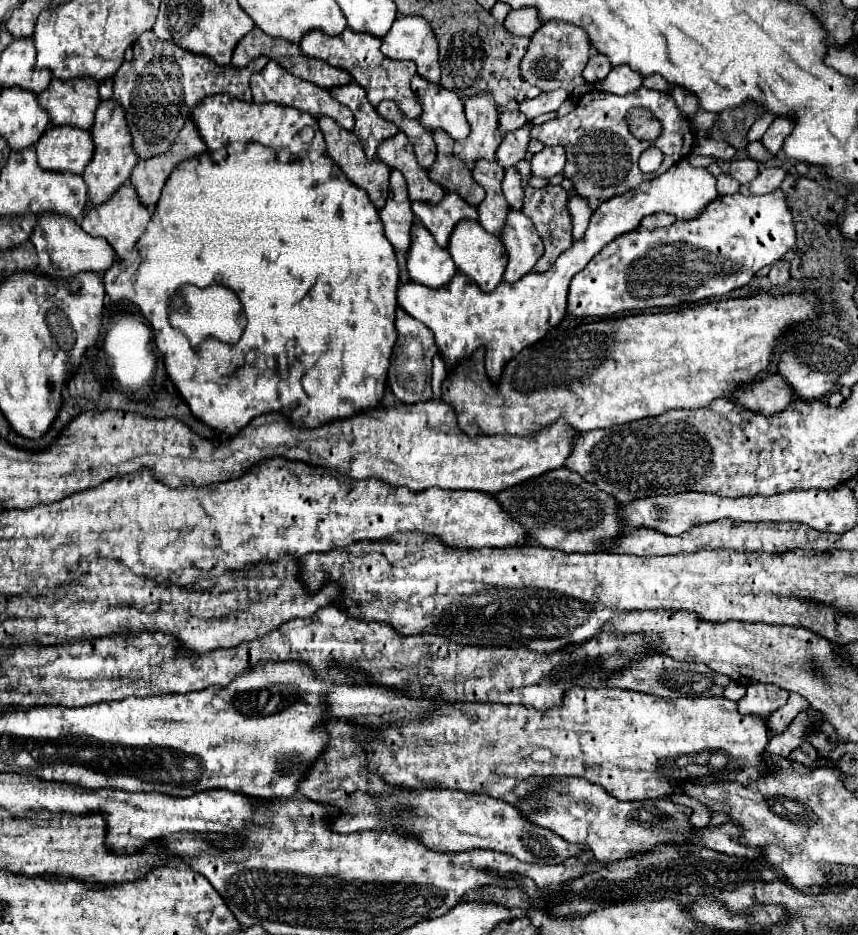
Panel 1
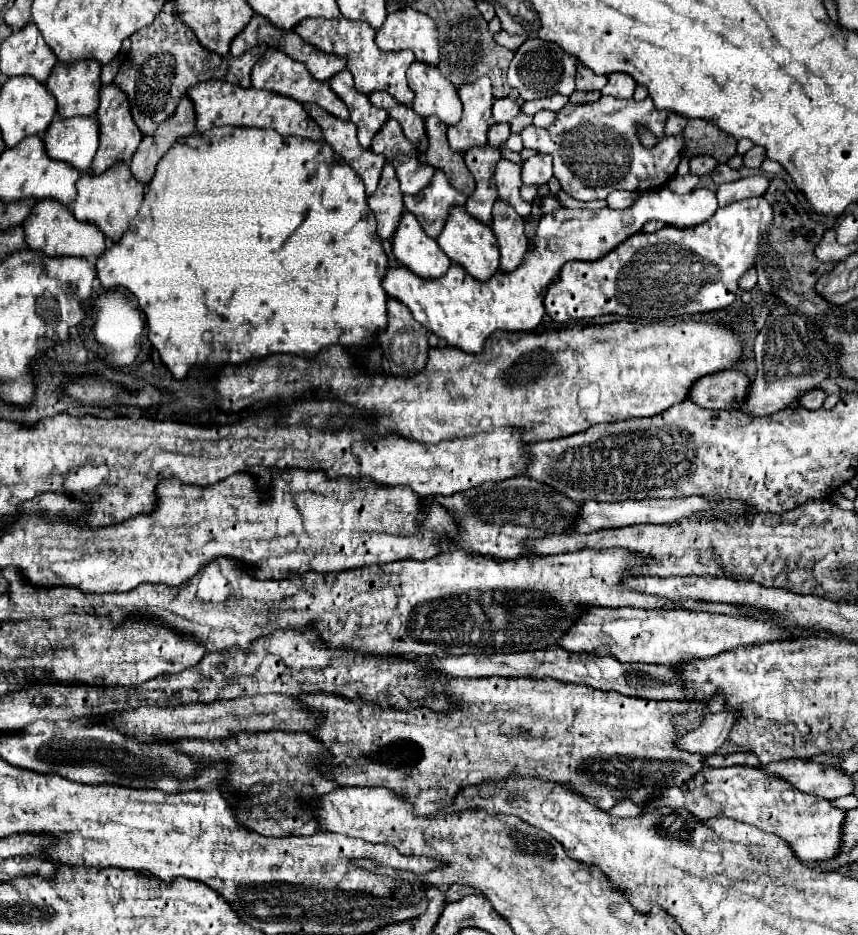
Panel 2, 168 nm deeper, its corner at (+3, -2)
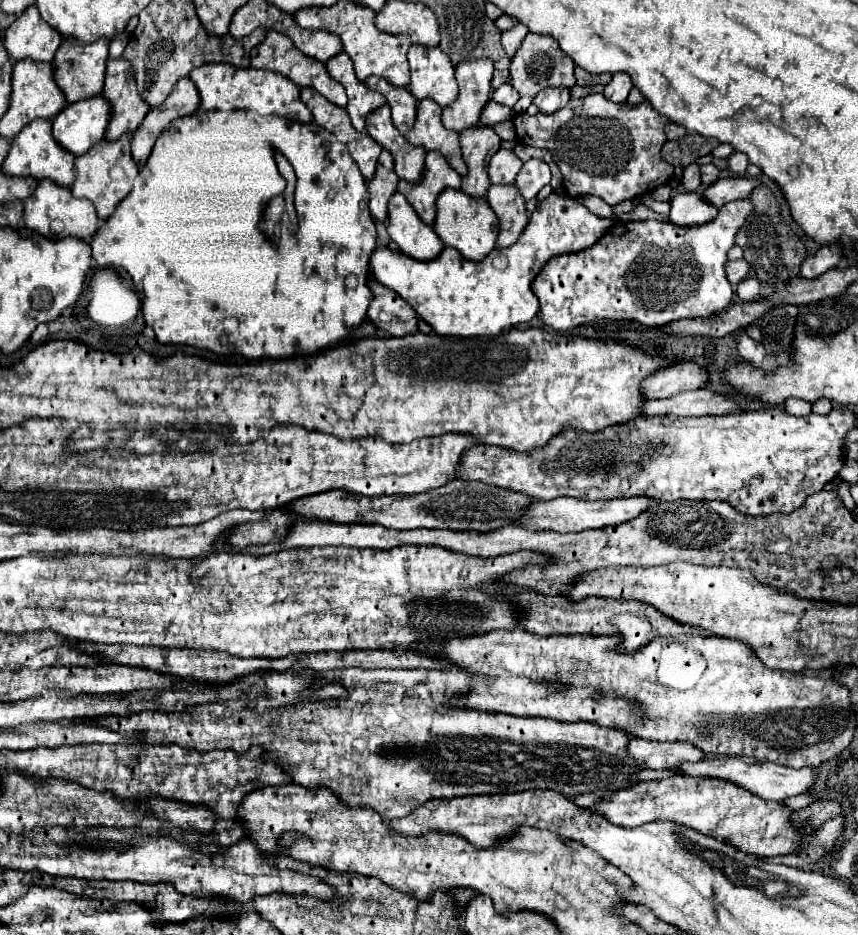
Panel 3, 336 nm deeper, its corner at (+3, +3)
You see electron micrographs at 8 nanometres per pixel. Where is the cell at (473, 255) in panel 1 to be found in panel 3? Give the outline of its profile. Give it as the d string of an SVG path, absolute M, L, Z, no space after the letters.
M445 189L437 199L437 219L433 225L439 239L457 251L469 261L483 261L497 241L497 217L485 199L473 199L463 191Z

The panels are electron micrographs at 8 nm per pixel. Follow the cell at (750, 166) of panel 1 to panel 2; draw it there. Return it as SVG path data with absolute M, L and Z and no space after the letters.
M717 164L717 168L711 172L711 180L715 182L715 184L725 184L725 182L735 182L735 180L739 180L741 176L739 176L739 172L737 170L733 170L733 168L729 168L727 164Z

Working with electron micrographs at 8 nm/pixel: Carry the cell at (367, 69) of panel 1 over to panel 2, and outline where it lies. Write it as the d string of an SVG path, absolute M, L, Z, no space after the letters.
M339 16L339 18L333 18L333 20L327 20L327 18L305 18L293 30L303 40L313 44L315 48L321 48L327 54L345 56L347 58L347 68L353 74L355 88L359 92L371 94L375 90L385 90L395 100L399 100L401 104L407 104L407 106L411 104L413 92L407 86L405 72L411 66L411 62L415 60L413 52L409 52L409 50L399 50L399 52L383 52L383 50L379 50L377 44L375 44L375 30L367 22L347 20L345 16Z

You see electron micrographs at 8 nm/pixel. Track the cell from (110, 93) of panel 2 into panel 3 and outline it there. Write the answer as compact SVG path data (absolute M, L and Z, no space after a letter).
M121 57L107 61L103 97L111 105L105 141L115 141L125 133L133 133L149 111L149 105L139 97L129 63Z

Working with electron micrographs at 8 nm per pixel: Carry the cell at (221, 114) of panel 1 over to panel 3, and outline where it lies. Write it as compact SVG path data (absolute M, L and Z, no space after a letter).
M215 63L215 65L203 65L195 71L191 71L189 77L199 91L203 111L255 109L261 115L279 115L279 117L297 119L303 123L309 123L313 119L311 111L299 99L299 87L283 75L277 75L271 71L259 71L259 69L251 69L251 67L249 69L237 69L231 65Z

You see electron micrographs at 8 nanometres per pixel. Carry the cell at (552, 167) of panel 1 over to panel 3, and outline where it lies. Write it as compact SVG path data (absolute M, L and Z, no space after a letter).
M529 159L523 163L517 179L515 179L515 185L519 189L519 193L523 195L525 201L533 199L551 179L551 171L549 171L549 165L541 159Z

